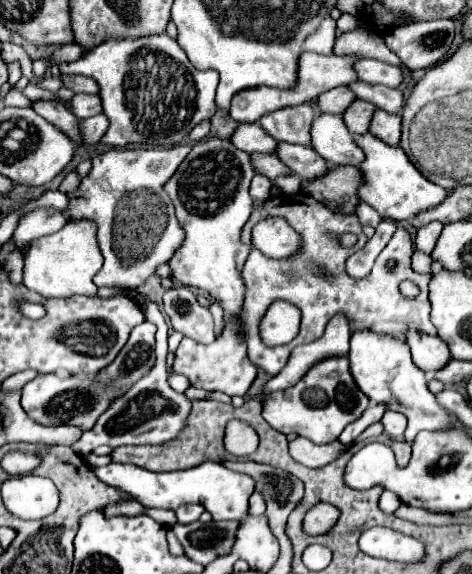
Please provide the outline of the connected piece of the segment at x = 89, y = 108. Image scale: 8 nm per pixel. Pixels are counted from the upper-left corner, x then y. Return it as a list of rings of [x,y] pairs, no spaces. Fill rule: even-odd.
[[[74,94],[72,110],[80,120],[84,120],[94,114],[102,114],[102,100],[92,94]]]

